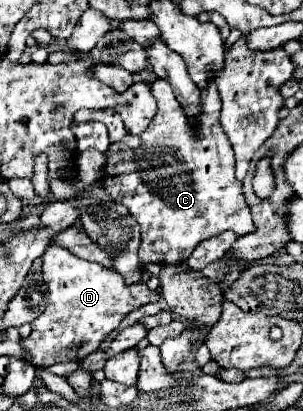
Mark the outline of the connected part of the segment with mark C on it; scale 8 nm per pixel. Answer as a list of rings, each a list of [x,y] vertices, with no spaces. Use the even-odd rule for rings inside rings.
[[[156,80],[152,84],[152,94],[158,102],[158,112],[154,116],[154,120],[150,122],[150,126],[140,134],[140,136],[132,136],[126,134],[124,140],[112,144],[106,152],[108,156],[108,164],[106,166],[120,166],[120,170],[108,172],[102,180],[104,190],[120,204],[124,204],[132,218],[140,224],[142,228],[142,244],[138,250],[138,258],[142,264],[178,264],[182,260],[186,260],[192,250],[212,238],[218,236],[226,230],[232,230],[236,236],[244,236],[250,234],[252,230],[256,230],[254,220],[250,216],[250,206],[244,200],[244,192],[242,192],[242,182],[236,180],[234,176],[234,152],[232,152],[232,144],[228,140],[228,136],[224,134],[222,126],[220,126],[220,94],[216,92],[214,82],[208,84],[208,88],[202,92],[202,116],[198,118],[198,136],[194,134],[194,130],[188,126],[188,118],[184,116],[184,110],[180,108],[178,100],[172,94],[172,88],[166,80]],[[162,238],[166,240],[172,250],[166,256],[160,256],[154,252],[152,244]]]

